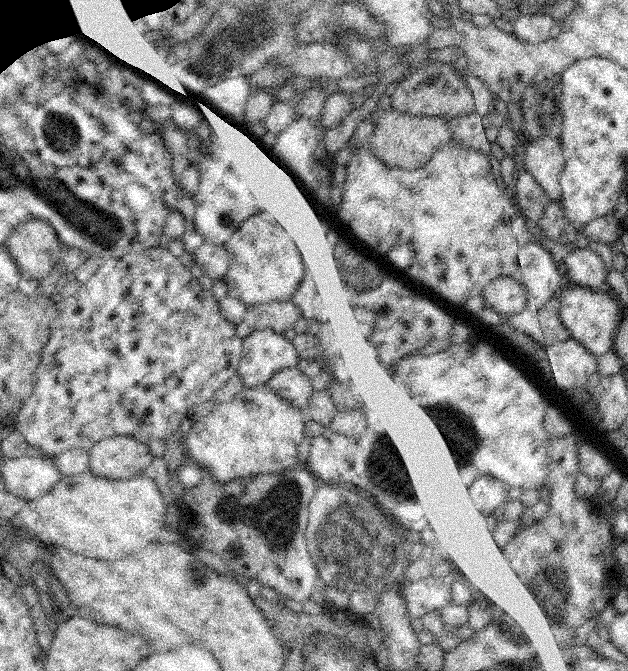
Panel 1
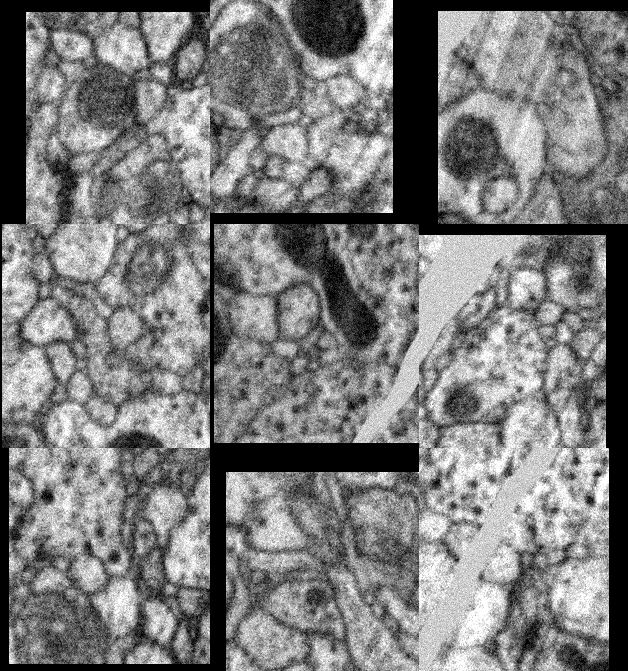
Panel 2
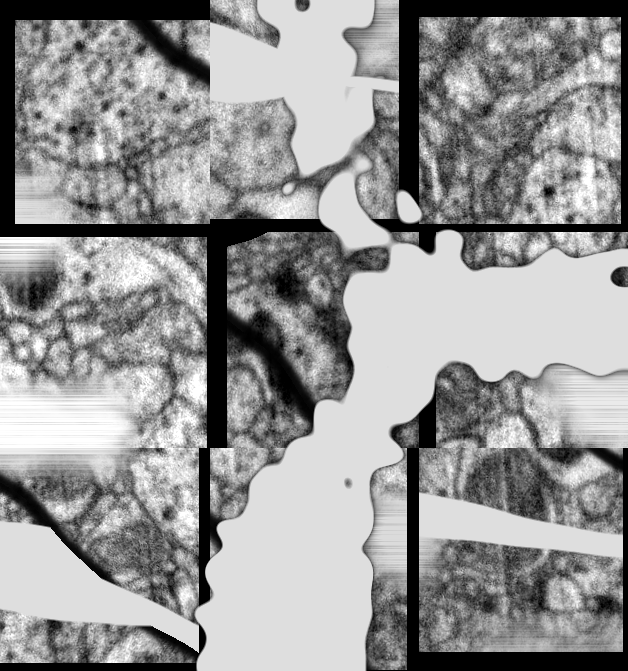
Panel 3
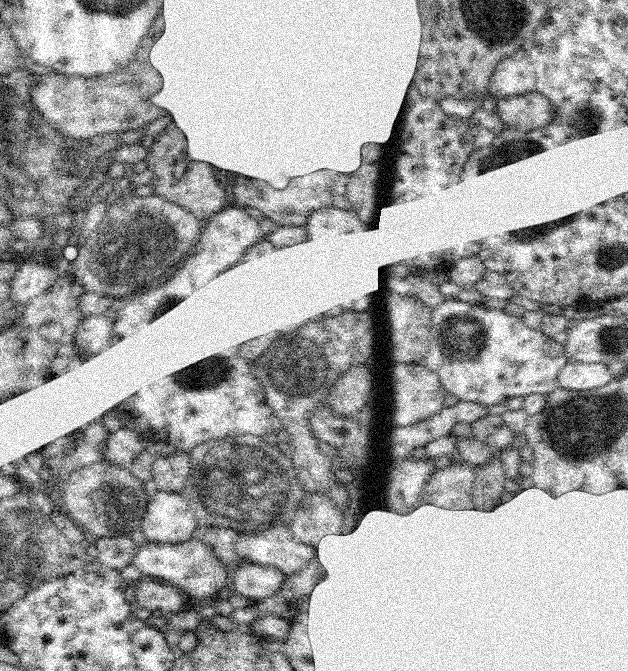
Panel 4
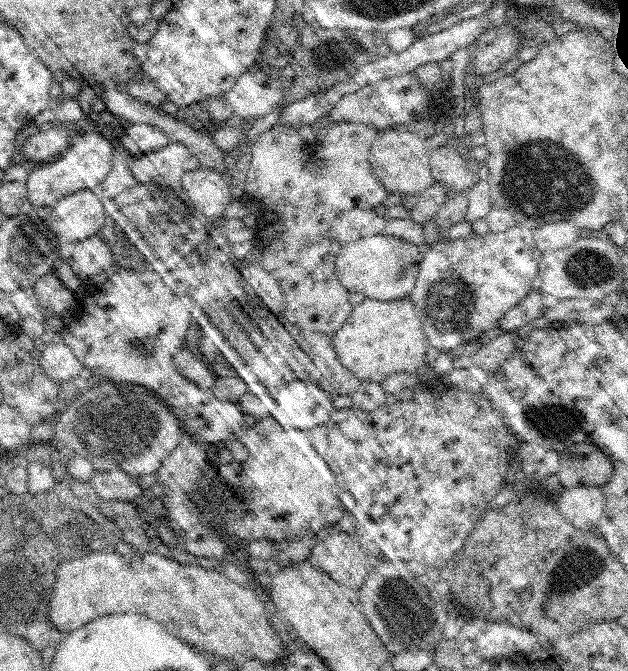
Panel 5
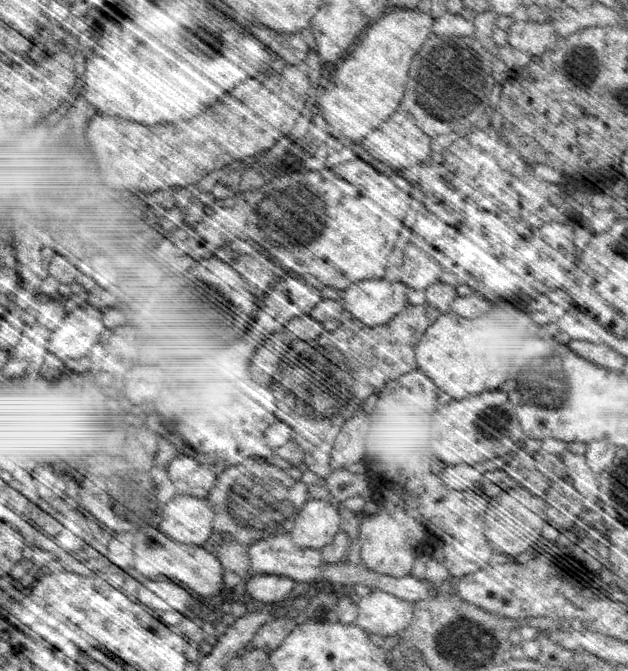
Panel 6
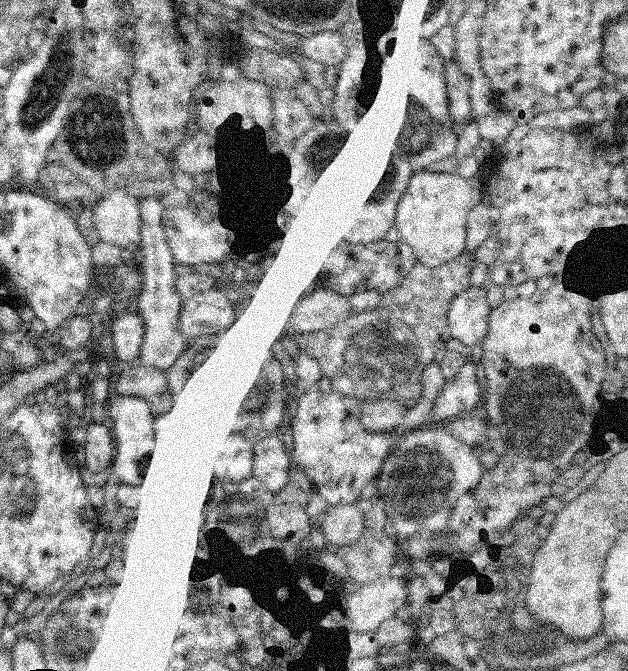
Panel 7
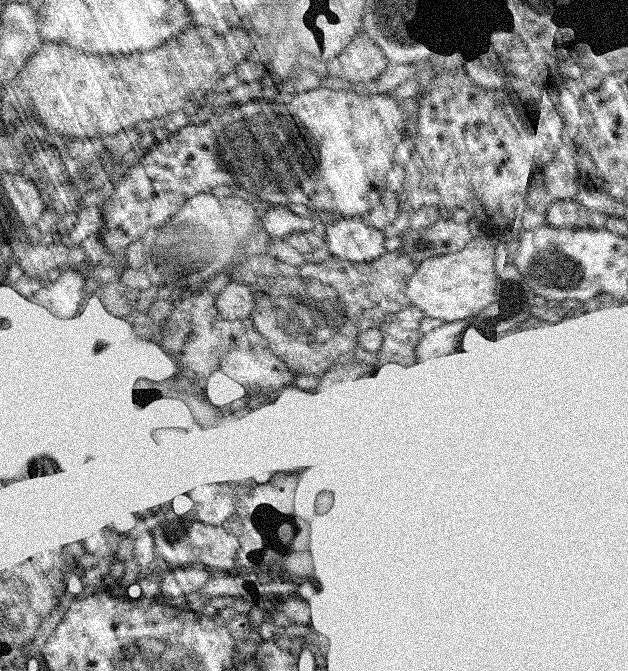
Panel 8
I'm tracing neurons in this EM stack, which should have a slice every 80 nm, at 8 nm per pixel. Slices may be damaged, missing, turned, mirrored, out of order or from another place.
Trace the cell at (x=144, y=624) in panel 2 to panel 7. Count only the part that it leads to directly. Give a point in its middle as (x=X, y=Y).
(x=128, y=333)

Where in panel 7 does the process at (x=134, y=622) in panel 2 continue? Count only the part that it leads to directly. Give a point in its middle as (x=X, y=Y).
(x=163, y=343)

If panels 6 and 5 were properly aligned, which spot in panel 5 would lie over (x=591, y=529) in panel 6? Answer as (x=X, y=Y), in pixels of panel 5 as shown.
(x=476, y=147)

